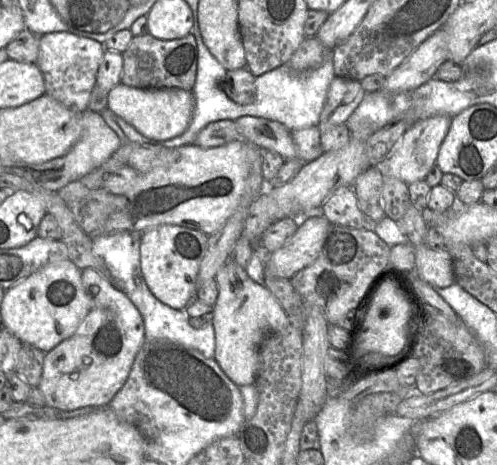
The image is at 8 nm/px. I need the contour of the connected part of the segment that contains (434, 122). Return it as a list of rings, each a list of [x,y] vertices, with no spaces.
[[[435,115],[412,125],[386,155],[387,175],[396,177],[408,185],[424,180],[436,164],[441,144],[449,131],[451,122],[451,116]]]

